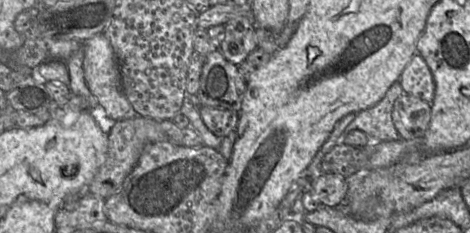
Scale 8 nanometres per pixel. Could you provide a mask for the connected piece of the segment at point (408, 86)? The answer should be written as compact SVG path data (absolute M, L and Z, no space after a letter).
M416 52L402 72L399 82L404 93L415 96L431 105L435 94L435 82L424 58Z

